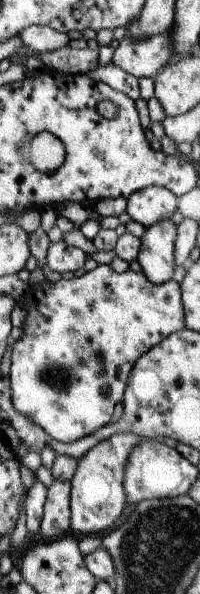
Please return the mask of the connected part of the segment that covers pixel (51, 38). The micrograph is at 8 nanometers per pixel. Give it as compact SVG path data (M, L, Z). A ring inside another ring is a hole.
M31 25L19 31L18 37L23 46L34 53L51 52L67 46L66 33L54 31L47 25Z

